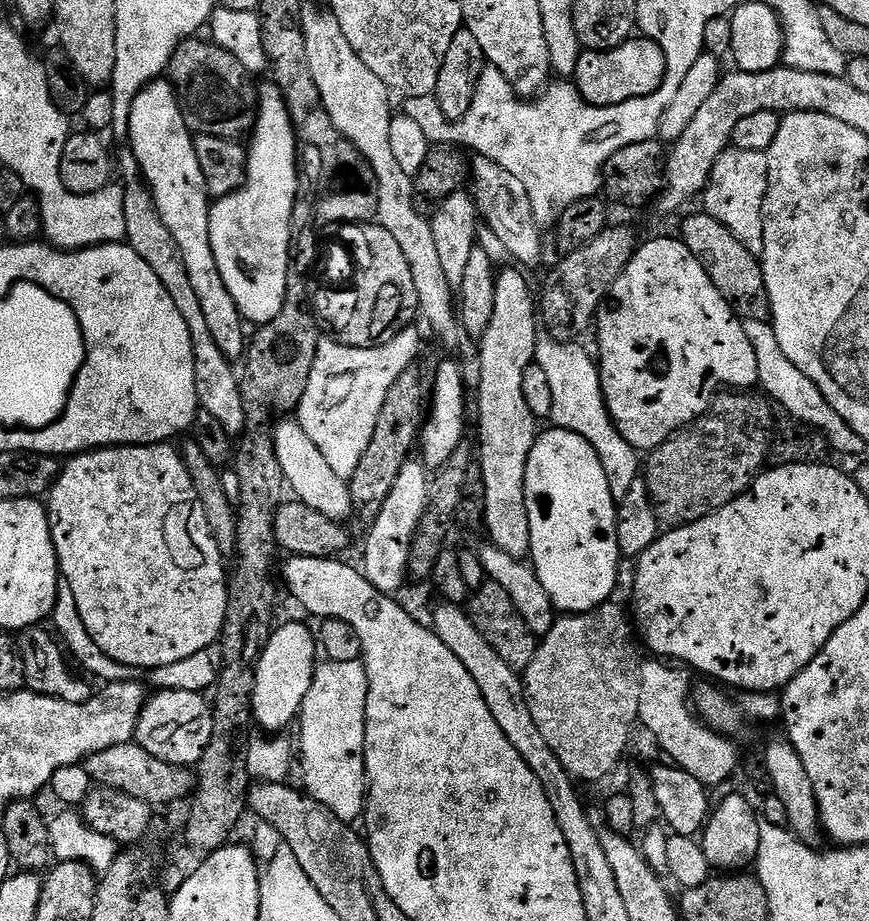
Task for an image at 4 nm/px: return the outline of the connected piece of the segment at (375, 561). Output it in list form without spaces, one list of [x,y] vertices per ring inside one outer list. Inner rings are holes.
[[[410,458],[402,466],[402,474],[398,474],[398,482],[394,482],[394,490],[386,498],[382,510],[376,515],[372,528],[368,532],[368,541],[364,544],[364,576],[379,592],[396,594],[409,579],[408,563],[412,543],[416,541],[416,531],[428,504],[430,472],[419,459]]]

